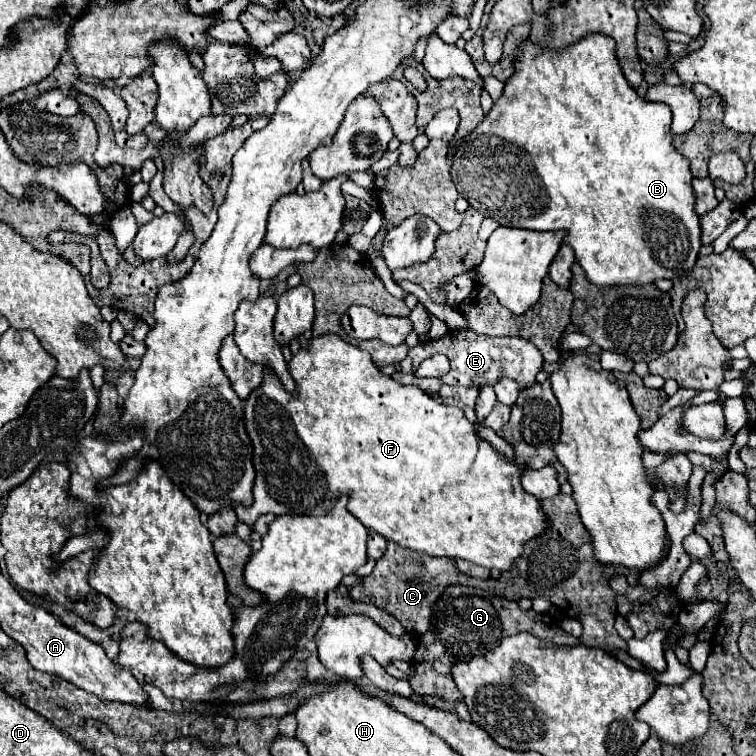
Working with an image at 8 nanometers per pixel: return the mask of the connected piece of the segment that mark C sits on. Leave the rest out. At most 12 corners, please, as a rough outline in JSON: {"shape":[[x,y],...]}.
{"shape":[[389,542],[351,598],[429,630],[433,604],[451,584],[481,586],[451,558]]}

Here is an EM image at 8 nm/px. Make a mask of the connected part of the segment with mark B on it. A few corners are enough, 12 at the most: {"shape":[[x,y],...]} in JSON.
{"shape":[[615,40],[519,46],[455,150],[471,208],[587,280],[699,256],[671,110]]}

